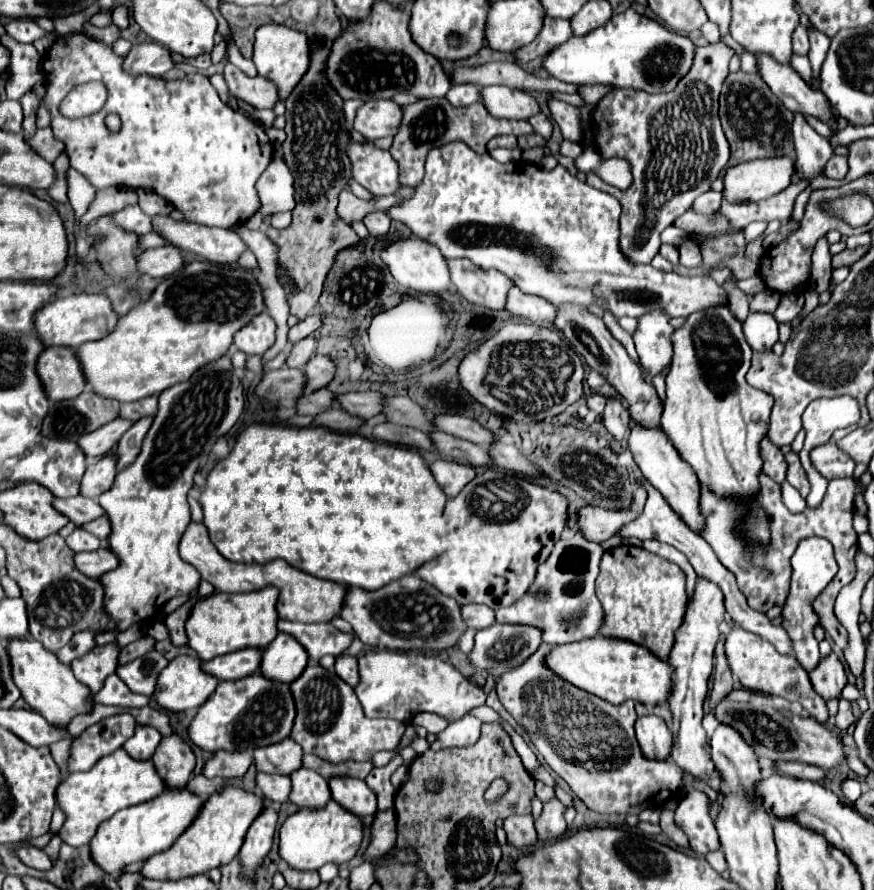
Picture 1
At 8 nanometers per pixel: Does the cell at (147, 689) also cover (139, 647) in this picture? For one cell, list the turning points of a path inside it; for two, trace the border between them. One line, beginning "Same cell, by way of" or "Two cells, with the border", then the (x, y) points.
Two cells, with the border (119, 664), (133, 662), (136, 658), (140, 658), (140, 656), (144, 656), (144, 654), (155, 649)

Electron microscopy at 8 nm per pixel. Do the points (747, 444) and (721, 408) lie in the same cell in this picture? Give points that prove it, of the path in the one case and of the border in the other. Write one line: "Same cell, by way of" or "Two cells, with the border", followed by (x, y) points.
Same cell, by way of (750, 451), (745, 455)

